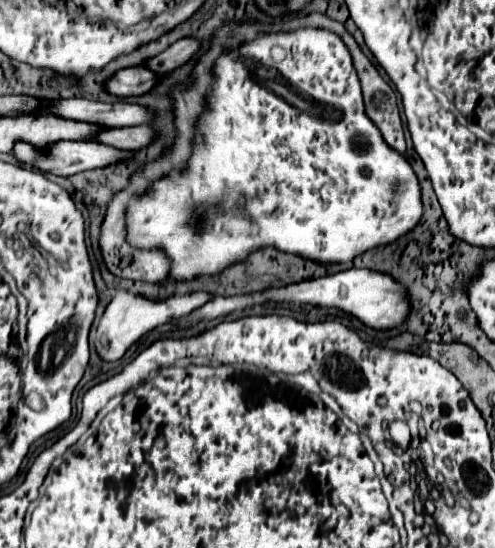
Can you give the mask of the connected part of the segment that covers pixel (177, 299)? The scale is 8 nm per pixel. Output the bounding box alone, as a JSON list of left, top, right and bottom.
[96,288,214,362]

